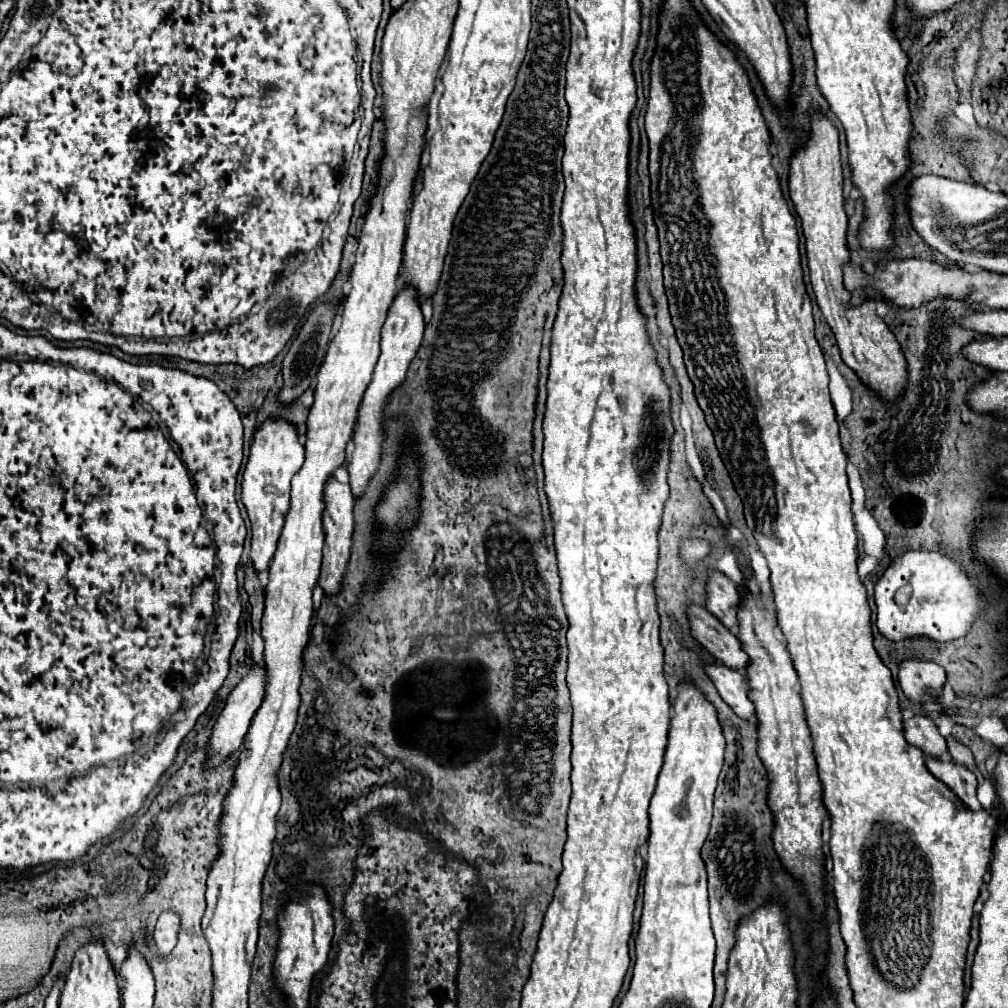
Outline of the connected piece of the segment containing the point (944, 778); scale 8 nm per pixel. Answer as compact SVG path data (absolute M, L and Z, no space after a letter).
M948 757L926 759L926 767L936 779L946 783L966 803L966 807L974 811L982 809L982 805L976 799L976 775L970 769Z

